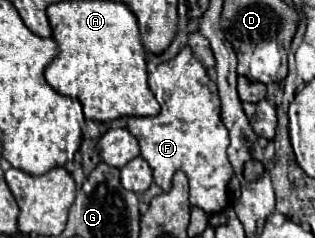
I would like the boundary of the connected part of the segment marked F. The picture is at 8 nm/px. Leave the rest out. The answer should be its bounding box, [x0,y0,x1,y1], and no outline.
[128,47,234,215]

